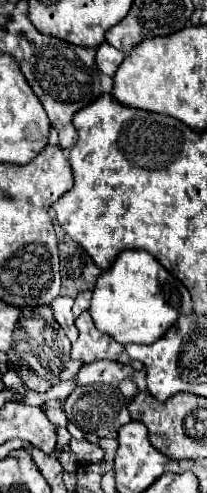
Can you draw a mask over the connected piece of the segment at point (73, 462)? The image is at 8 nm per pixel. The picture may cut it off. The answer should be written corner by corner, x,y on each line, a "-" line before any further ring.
63,451
59,457
59,461
64,468
65,472
76,472
78,460
75,454
71,451
65,452

